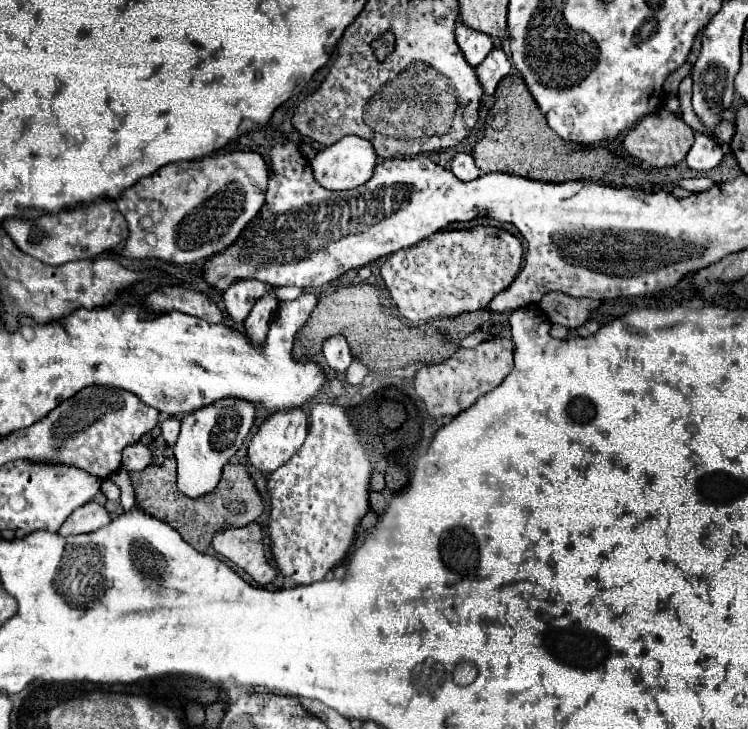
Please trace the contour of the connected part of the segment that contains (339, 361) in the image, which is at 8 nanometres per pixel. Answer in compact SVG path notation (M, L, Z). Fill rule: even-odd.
M334 335L324 341L322 353L334 371L346 371L352 363L352 353L344 335Z

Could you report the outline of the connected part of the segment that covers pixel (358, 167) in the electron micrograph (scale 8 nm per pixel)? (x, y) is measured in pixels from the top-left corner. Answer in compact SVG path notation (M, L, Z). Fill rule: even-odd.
M346 135L340 141L336 141L334 145L318 151L316 159L312 159L310 165L314 169L314 177L320 185L324 185L326 189L332 189L332 191L344 191L344 189L354 189L354 187L366 183L368 177L372 177L372 173L374 173L376 161L378 161L378 155L370 141L366 141L358 135Z

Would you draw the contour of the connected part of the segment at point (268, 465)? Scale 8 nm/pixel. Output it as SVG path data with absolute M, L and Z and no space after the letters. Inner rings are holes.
M304 411L270 415L248 445L248 461L256 471L274 473L304 443L308 433L308 417Z

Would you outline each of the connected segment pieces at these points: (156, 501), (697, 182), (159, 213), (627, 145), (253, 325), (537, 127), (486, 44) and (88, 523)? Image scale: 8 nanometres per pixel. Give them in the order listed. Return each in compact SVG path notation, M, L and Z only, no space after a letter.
M174 457L164 459L162 465L150 465L144 471L136 471L136 473L128 473L128 475L130 475L132 487L134 487L138 509L142 509L144 513L174 527L182 535L182 539L198 551L200 549L206 551L210 547L212 535L218 533L220 529L244 527L252 521L256 521L260 517L260 513L264 511L260 495L250 479L246 467L238 465L238 463L226 463L216 489L198 499L190 499L184 493L180 493L180 489L176 485L176 459Z
M698 177L698 179L680 179L678 185L690 193L702 193L714 185L710 177Z
M254 151L210 155L160 167L154 175L126 189L116 201L130 227L124 255L130 259L156 257L172 263L194 263L222 253L260 213L268 177L268 163Z
M658 111L658 113L644 117L642 121L638 121L638 125L634 125L628 131L622 145L630 157L636 157L638 161L648 163L650 167L674 167L686 157L692 143L694 143L692 129L682 121L682 117L678 117L670 111Z
M270 287L268 293L264 293L264 295L254 303L250 315L248 315L246 321L244 321L244 327L246 327L248 337L252 339L252 343L262 343L262 341L264 341L276 309L278 309L278 297L276 297L274 289Z
M518 75L504 77L496 87L494 97L496 101L486 117L486 133L472 151L476 167L482 173L500 171L550 183L564 183L572 179L604 181L604 185L612 187L638 185L650 179L642 167L616 157L604 147L580 147L556 137L556 133L552 133L544 115L540 113L534 97L528 93L522 77Z
M464 25L456 27L456 43L458 43L464 59L472 67L480 65L486 59L486 55L490 53L490 49L492 49L492 39L488 35L476 33L474 29L468 29Z
M90 501L88 505L82 505L80 509L76 509L68 517L68 521L64 521L64 525L58 529L58 535L70 537L70 535L80 535L80 533L92 533L108 523L110 523L110 517L106 509L98 505L96 501Z

